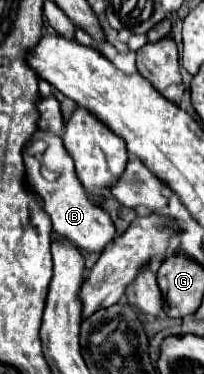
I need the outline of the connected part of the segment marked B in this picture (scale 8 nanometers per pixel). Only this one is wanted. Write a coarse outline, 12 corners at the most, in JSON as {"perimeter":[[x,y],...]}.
{"perimeter":[[61,137],[43,161],[25,153],[27,185],[43,199],[53,231],[87,253],[117,239],[113,219],[87,199]]}

